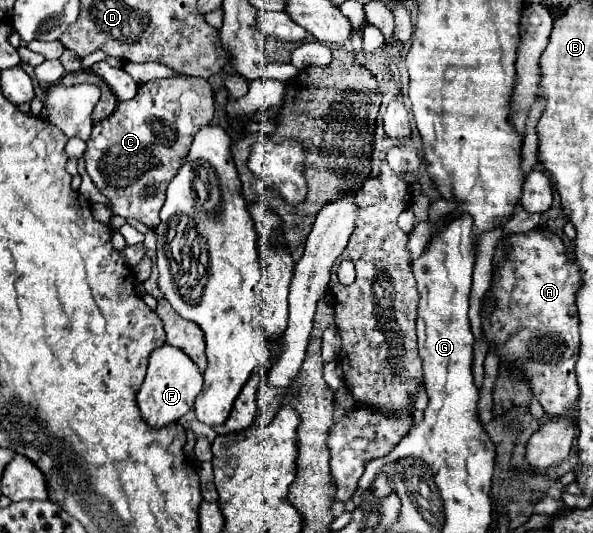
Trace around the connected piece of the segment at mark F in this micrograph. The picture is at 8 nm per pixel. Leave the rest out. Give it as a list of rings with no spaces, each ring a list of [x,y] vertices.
[[[164,344],[150,356],[146,378],[140,390],[136,392],[136,404],[142,412],[144,422],[150,428],[160,430],[168,424],[178,422],[194,406],[194,400],[200,394],[200,390],[202,390],[202,372],[196,368],[196,364],[180,348]]]

